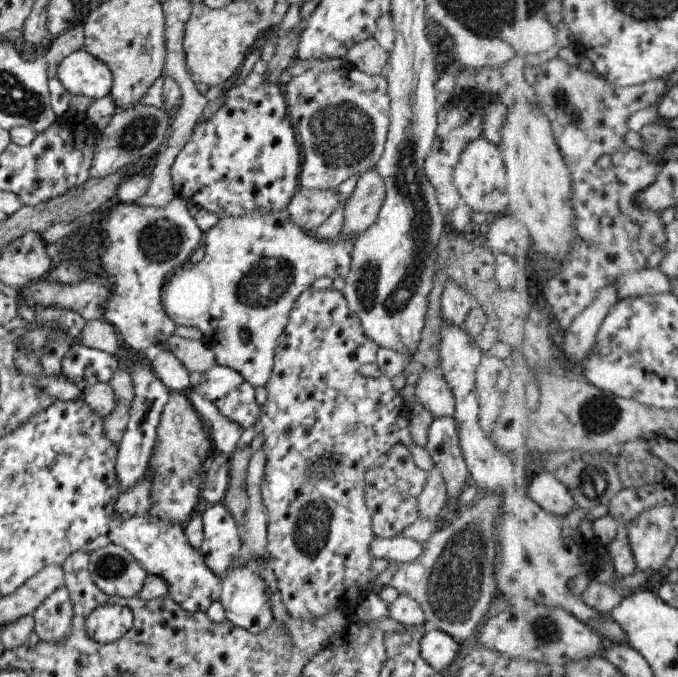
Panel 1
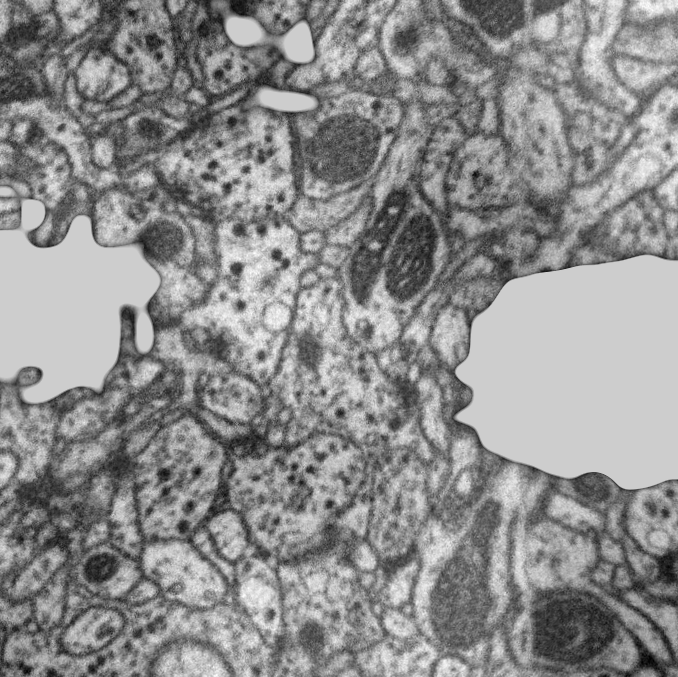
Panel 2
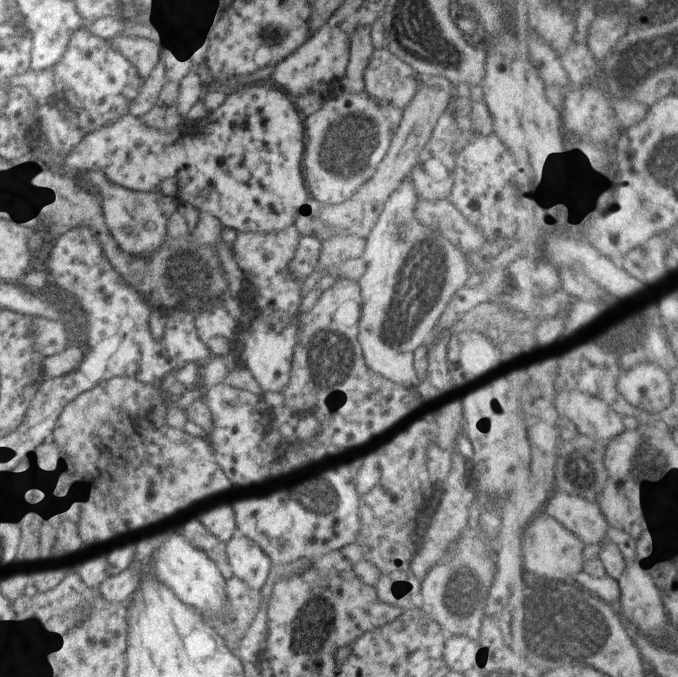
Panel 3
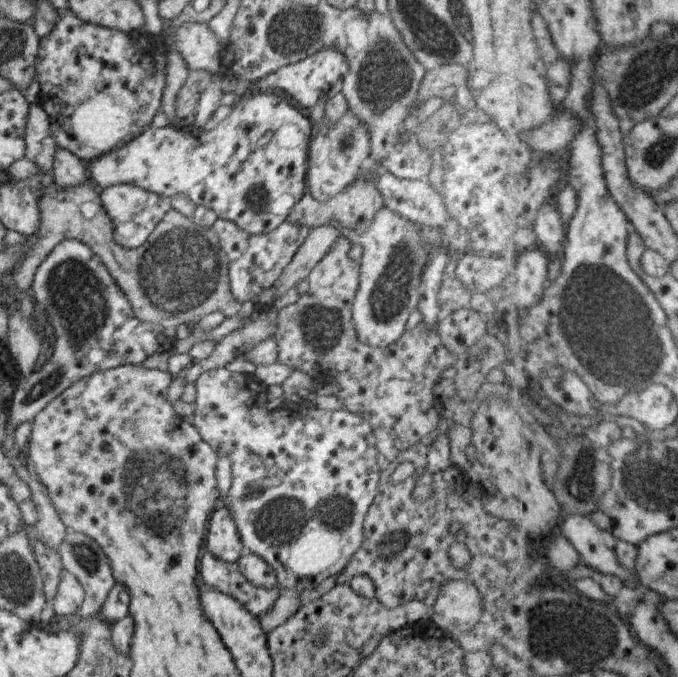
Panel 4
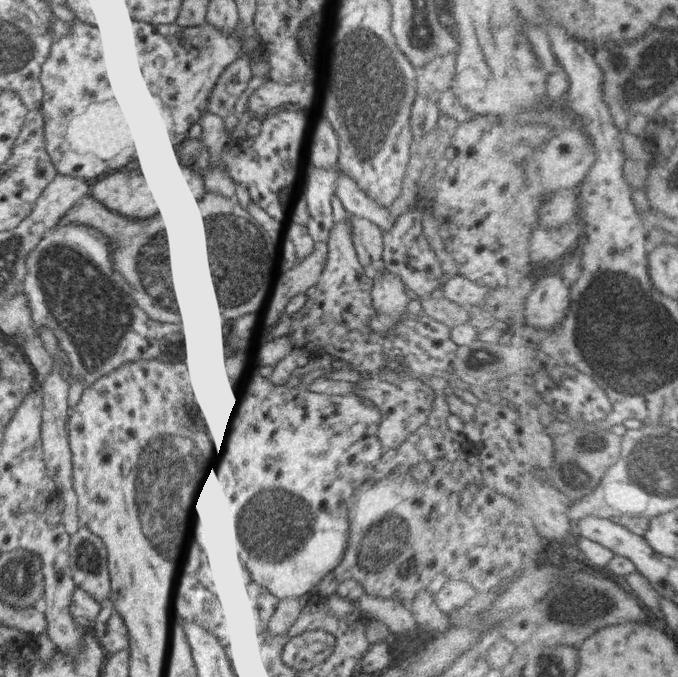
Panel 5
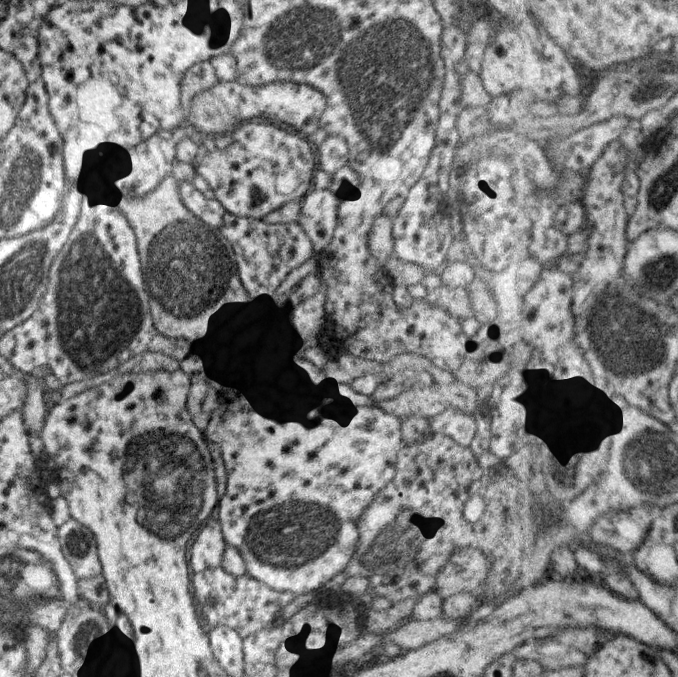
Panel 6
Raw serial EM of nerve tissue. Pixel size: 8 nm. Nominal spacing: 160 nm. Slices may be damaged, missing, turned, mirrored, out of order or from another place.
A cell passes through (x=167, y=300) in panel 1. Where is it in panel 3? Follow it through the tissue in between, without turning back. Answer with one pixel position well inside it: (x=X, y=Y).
(x=270, y=306)

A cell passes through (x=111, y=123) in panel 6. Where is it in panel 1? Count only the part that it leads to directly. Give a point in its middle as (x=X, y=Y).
(x=83, y=75)

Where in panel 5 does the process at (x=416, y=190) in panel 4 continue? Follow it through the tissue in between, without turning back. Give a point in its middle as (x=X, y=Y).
(x=348, y=194)

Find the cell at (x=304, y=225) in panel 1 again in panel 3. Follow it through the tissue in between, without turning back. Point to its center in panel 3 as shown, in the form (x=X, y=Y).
(x=355, y=218)

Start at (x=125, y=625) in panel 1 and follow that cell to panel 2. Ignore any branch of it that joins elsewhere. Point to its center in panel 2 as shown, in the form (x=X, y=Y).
(x=95, y=628)

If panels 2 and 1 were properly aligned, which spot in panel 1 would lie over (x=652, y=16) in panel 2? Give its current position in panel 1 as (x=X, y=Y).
(x=642, y=33)

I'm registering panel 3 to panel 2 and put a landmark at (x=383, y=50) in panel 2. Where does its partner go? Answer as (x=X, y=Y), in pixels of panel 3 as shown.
(x=381, y=37)

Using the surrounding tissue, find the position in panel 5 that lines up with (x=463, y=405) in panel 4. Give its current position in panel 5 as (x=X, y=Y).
(x=468, y=397)

